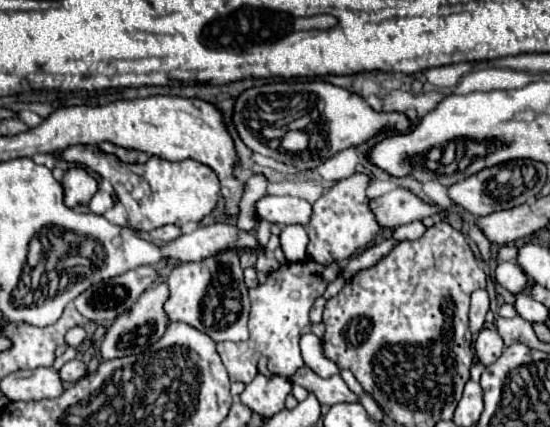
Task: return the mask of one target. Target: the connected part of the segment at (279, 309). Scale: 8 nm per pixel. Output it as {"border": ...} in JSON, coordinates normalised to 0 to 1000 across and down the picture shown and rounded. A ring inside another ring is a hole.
{"border":[[[516,616],[509,621],[502,635],[487,639],[484,658],[473,663],[469,672],[455,677],[455,705],[458,705],[458,724],[455,724],[455,789],[447,799],[436,803],[396,803],[396,827],[404,836],[407,859],[415,864],[418,892],[440,892],[440,897],[455,897],[462,888],[462,878],[469,878],[465,850],[476,836],[487,836],[487,864],[491,874],[513,878],[513,883],[527,883],[531,874],[538,874],[553,845],[545,831],[545,770],[556,766],[564,756],[564,719],[571,710],[575,696],[582,696],[593,677],[593,658],[585,658],[585,630],[582,621],[571,616]]]}

